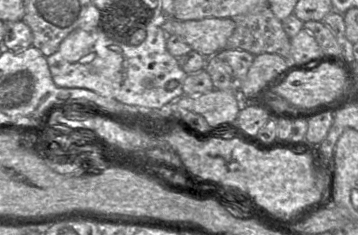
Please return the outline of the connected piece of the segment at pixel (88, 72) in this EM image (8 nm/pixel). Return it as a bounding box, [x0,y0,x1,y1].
[47,19,187,109]

